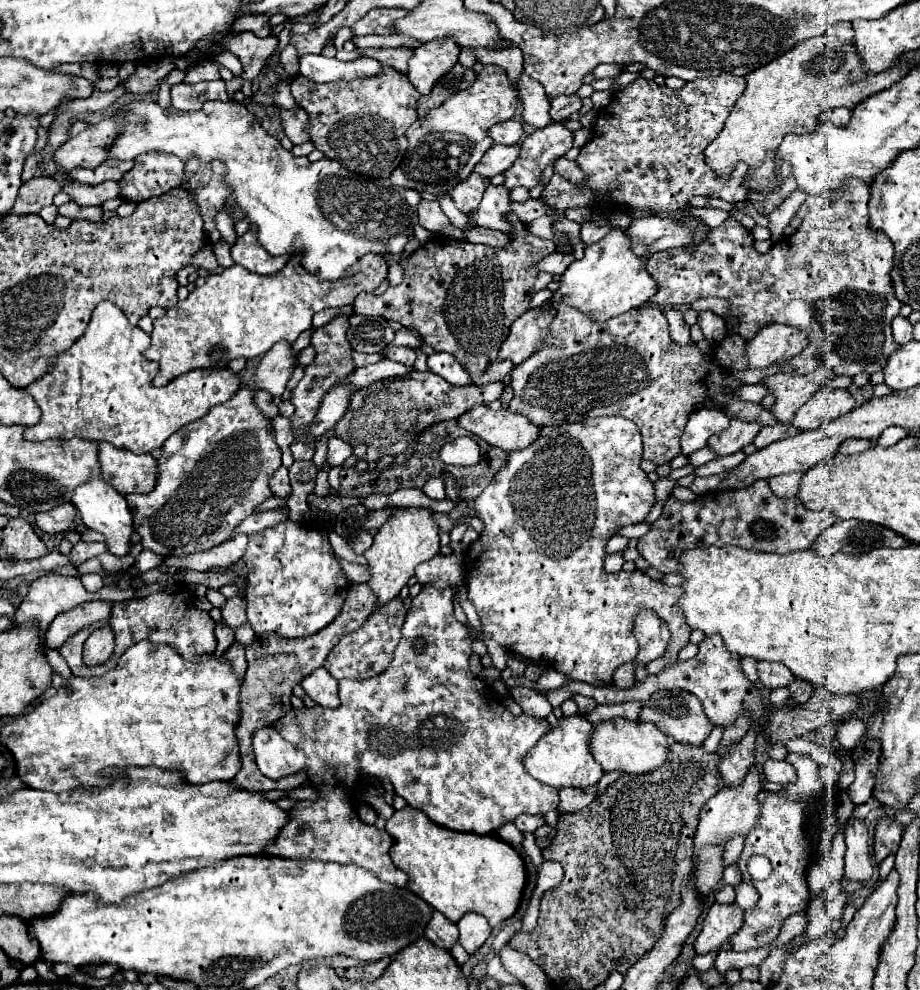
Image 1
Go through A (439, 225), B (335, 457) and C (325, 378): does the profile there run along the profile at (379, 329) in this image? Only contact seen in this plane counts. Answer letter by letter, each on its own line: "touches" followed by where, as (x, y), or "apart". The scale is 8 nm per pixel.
A: apart
B: apart
C: touches (346, 336)

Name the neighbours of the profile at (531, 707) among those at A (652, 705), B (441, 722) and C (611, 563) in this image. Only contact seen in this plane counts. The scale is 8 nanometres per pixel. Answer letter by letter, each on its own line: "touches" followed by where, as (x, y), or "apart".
A: apart
B: touches (533, 715)
C: apart

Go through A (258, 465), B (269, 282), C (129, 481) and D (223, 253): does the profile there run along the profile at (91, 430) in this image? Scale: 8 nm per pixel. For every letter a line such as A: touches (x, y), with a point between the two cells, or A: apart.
A: touches (200, 417)
B: touches (152, 361)
C: touches (123, 448)
D: apart

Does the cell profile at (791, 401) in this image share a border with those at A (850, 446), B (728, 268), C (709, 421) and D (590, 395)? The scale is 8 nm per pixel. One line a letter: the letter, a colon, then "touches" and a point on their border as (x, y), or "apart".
A: apart
B: touches (810, 372)
C: apart
D: touches (773, 416)

